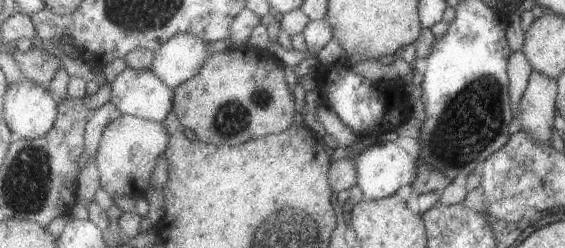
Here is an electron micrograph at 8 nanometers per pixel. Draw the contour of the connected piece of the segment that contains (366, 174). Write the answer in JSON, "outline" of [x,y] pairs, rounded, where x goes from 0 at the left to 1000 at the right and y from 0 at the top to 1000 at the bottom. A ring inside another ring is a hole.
{"outline":[[[664,573],[653,597],[635,613],[635,629],[627,629],[628,661],[632,661],[632,734],[634,754],[642,778],[648,806],[671,806],[694,786],[710,758],[710,750],[724,746],[724,734],[735,726],[735,694],[731,710],[724,702],[724,685],[735,685],[735,637],[727,637],[717,605],[710,605],[706,581],[699,573]]]}

